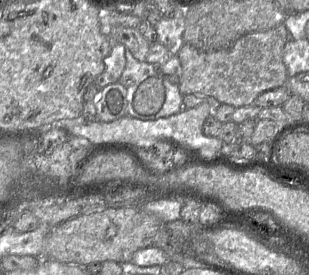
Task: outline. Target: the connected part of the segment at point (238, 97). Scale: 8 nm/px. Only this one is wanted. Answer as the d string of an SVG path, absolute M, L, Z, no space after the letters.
M283 23L265 30L250 32L235 41L230 48L216 51L202 51L184 43L176 54L181 67L179 90L184 95L206 95L214 104L225 103L235 108L253 105L257 96L264 91L284 86L288 79L288 73L283 62L283 49L291 38L291 34Z

